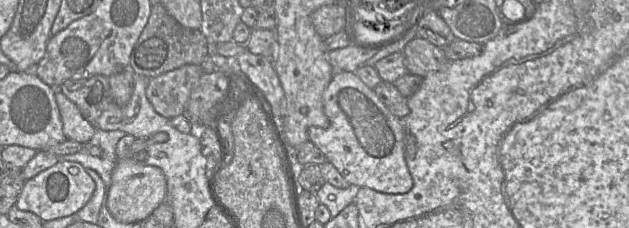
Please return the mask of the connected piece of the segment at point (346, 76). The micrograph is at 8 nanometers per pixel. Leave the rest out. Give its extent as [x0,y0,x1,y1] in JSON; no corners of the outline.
[309,71,413,194]

